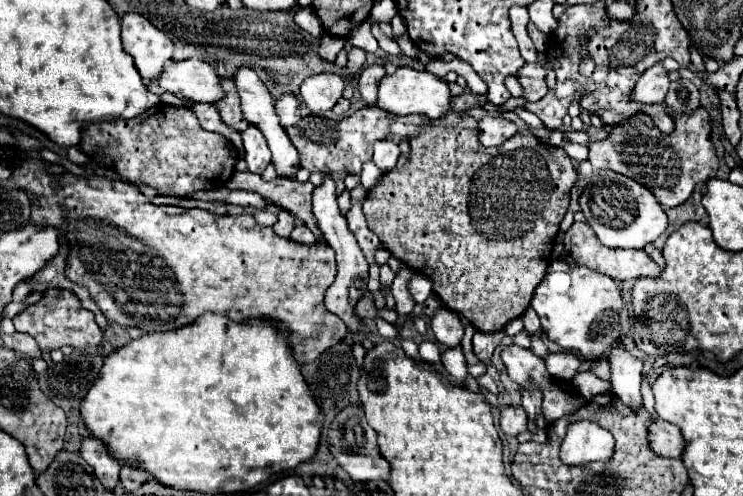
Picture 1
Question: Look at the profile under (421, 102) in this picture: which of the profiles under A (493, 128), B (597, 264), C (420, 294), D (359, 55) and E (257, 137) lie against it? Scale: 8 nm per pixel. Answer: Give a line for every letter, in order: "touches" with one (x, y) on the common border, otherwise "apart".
A: apart
B: apart
C: apart
D: apart
E: apart

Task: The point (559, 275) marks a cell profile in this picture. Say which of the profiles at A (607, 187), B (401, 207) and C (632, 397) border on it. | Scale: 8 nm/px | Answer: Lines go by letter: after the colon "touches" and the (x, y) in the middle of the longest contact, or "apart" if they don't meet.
A: apart
B: touches (540, 282)
C: touches (613, 348)

